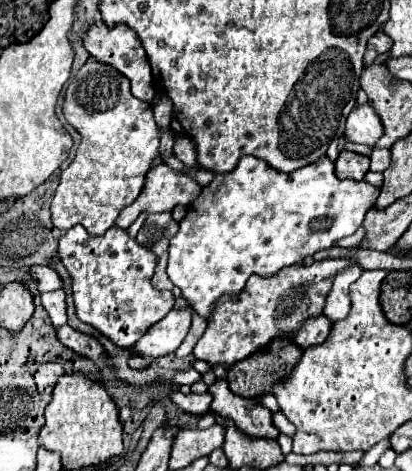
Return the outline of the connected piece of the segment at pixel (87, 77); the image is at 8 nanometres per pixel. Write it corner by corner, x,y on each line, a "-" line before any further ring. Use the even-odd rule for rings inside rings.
92,59
86,61
86,65
78,71
78,75
70,81
66,89
66,101
62,109
66,121
80,131
82,143
76,151
74,161
68,169
60,175
60,185
52,199
52,223
54,227
68,231
72,225
84,225
90,235
102,235
106,229
110,229
118,217
118,213
136,201
136,197
142,191
144,177
150,171
150,165
156,157
160,157
158,145
160,145
160,129
154,121
152,105
136,99
130,93
130,81
122,77
114,67
96,63

